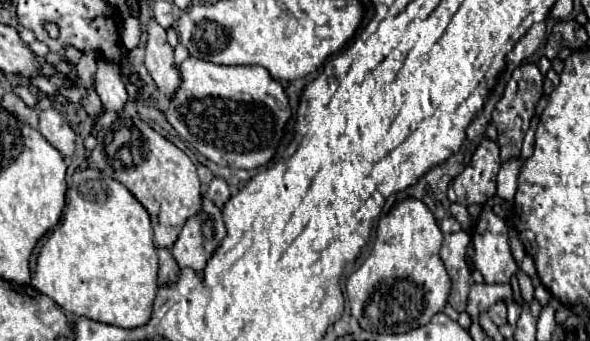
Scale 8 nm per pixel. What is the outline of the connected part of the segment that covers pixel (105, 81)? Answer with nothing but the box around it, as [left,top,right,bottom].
[94,60,128,130]

